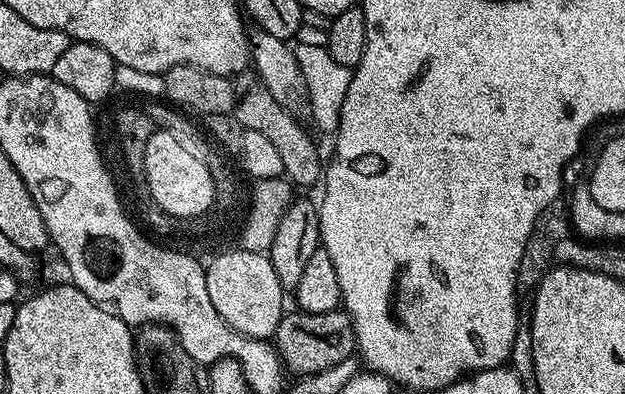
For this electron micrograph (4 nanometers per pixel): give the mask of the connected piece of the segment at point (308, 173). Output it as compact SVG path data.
M246 69L233 79L233 88L237 94L237 103L233 106L232 114L237 115L240 125L246 131L263 133L271 145L275 145L280 159L283 161L285 175L298 188L309 187L312 183L320 184L323 179L323 159L321 163L321 151L317 143L305 132L305 127L293 116L290 108L284 107L263 85L263 81L252 70Z

